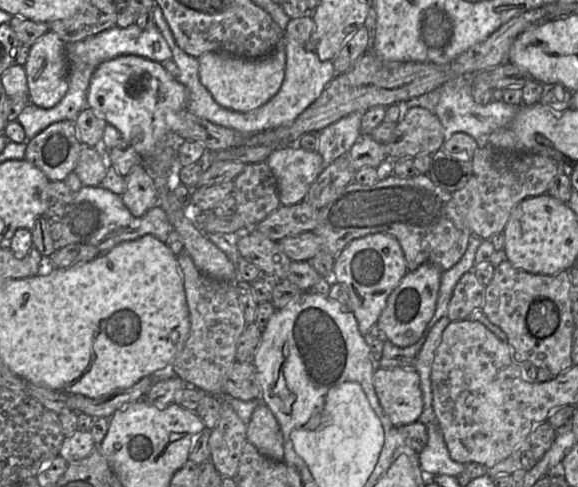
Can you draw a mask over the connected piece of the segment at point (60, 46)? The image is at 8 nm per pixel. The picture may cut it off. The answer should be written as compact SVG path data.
M48 31L30 47L29 56L23 66L26 71L30 102L40 108L49 109L57 105L69 88L69 64L66 57L67 44L53 31Z

